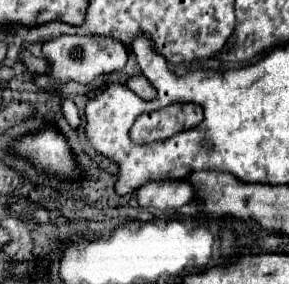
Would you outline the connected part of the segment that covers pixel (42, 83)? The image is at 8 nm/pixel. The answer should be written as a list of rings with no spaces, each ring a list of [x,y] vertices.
[[[60,36],[60,38],[52,38],[50,42],[42,44],[42,54],[50,62],[50,74],[36,78],[36,84],[40,88],[50,88],[54,84],[54,76],[56,78],[68,76],[76,82],[88,84],[98,74],[110,74],[110,72],[122,70],[126,66],[126,60],[128,60],[128,50],[118,40],[108,40],[108,38],[100,38],[100,36]]]

